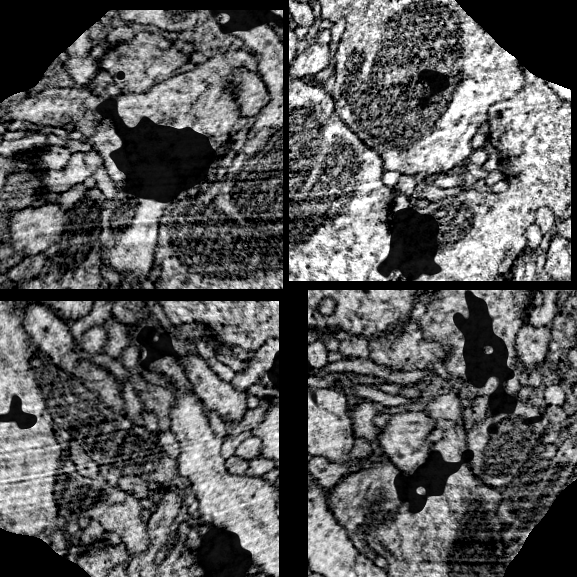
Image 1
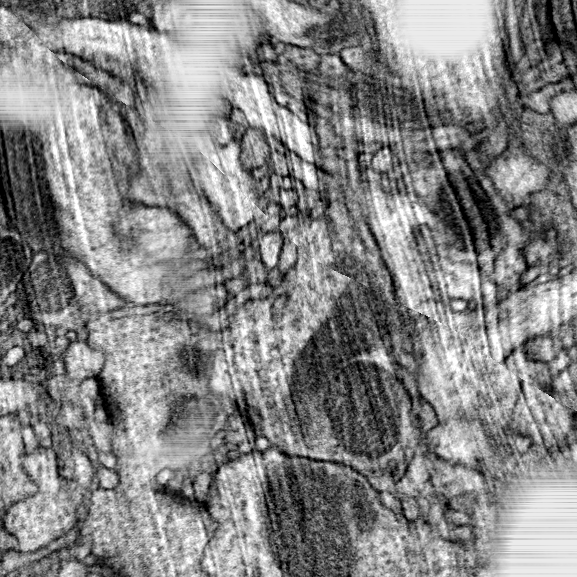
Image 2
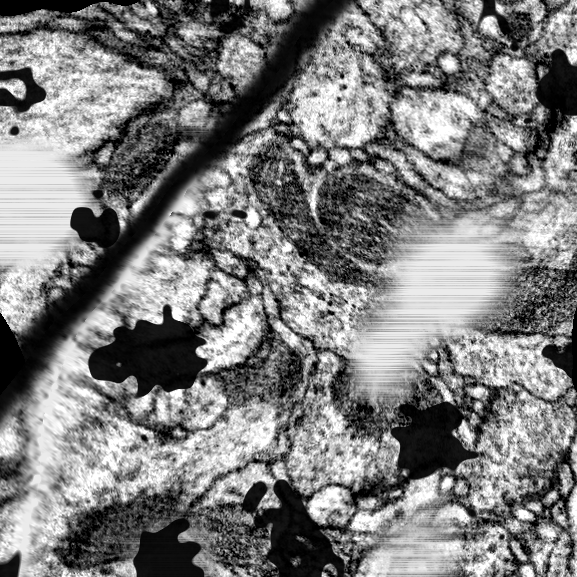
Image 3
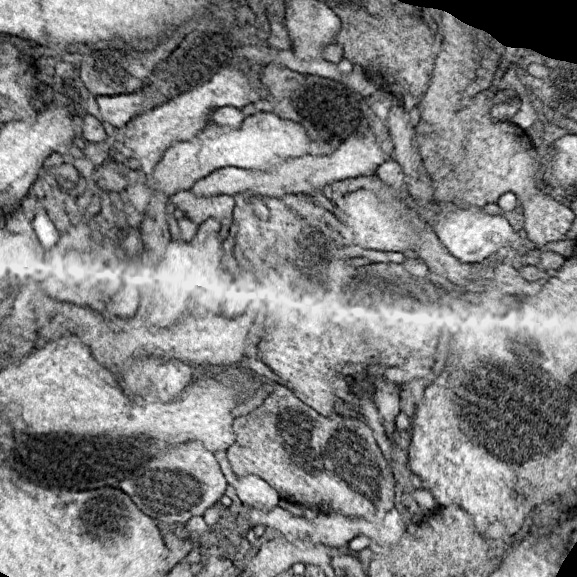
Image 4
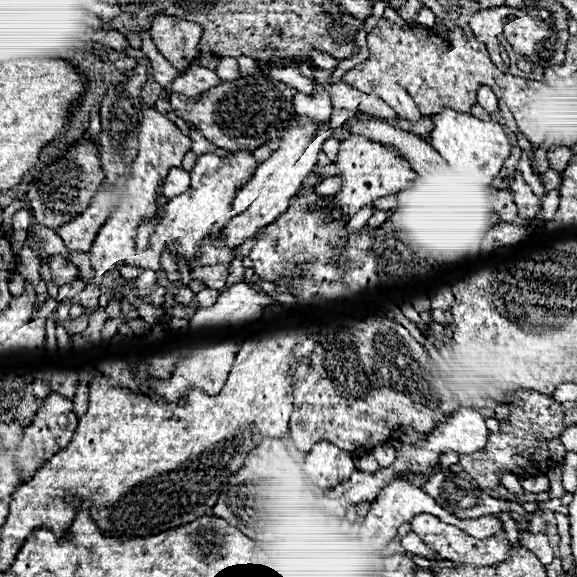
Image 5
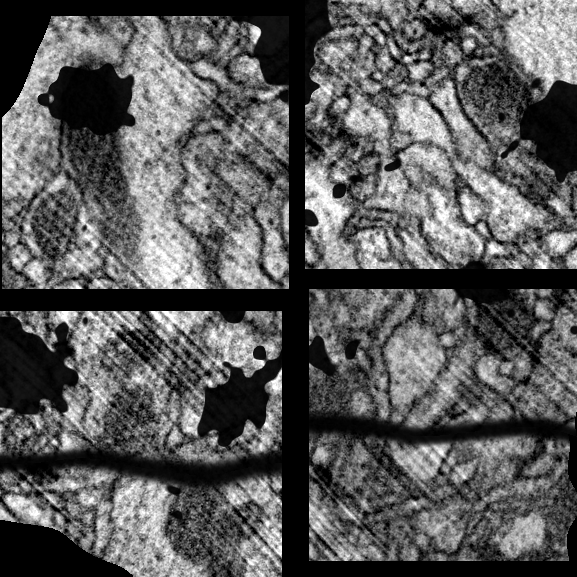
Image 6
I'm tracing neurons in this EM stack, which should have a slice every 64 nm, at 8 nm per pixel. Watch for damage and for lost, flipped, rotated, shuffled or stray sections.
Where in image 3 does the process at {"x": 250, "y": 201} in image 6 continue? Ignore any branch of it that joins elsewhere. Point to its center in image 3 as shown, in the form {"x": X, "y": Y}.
{"x": 246, "y": 325}

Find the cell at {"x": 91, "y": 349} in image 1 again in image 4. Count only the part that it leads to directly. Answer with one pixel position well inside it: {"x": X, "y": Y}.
{"x": 228, "y": 117}

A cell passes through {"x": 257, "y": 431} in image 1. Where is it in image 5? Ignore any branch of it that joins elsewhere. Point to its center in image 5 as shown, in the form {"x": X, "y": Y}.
{"x": 237, "y": 308}

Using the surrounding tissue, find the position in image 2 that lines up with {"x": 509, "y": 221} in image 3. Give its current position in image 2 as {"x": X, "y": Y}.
{"x": 401, "y": 514}

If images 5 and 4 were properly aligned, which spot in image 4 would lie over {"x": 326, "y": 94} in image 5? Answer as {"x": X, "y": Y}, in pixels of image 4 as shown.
{"x": 393, "y": 143}

